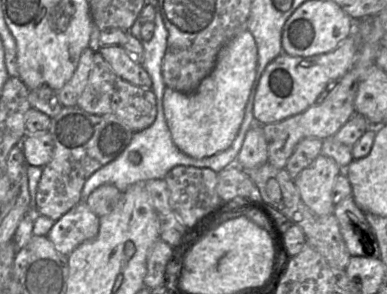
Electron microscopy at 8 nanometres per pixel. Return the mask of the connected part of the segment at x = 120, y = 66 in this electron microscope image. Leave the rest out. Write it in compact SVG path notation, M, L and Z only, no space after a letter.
M102 46L99 52L120 78L145 89L152 89L148 72L122 46Z

